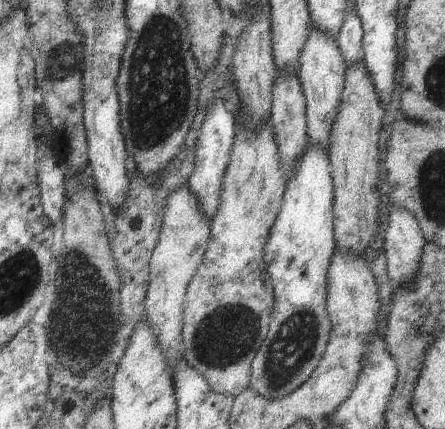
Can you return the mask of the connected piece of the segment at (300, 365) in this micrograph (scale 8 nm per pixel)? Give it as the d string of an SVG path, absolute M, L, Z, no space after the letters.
M310 143L287 182L282 209L266 244L265 260L275 287L275 304L269 334L252 365L250 387L258 395L274 401L290 395L321 364L333 331L327 303L329 271L336 251L333 167L327 151Z

